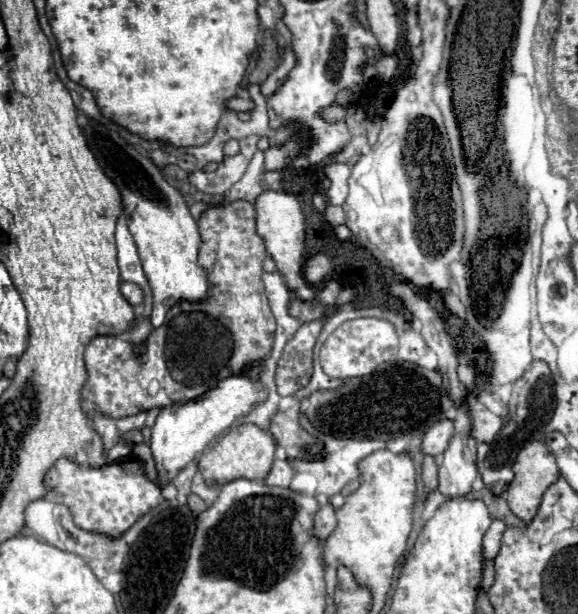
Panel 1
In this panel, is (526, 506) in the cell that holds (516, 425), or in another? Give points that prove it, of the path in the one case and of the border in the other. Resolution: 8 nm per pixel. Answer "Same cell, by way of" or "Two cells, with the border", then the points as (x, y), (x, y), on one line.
Two cells, with the border (510, 480), (514, 478), (512, 467), (516, 463), (520, 451), (525, 446), (528, 446), (528, 443), (535, 440)

